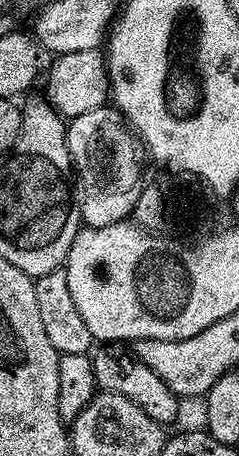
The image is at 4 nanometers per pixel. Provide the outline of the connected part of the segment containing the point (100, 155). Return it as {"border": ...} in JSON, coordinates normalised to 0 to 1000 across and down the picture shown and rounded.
{"border":[[[439,228],[297,261],[280,279],[285,331],[326,393],[326,441],[347,493],[368,500],[444,500],[481,487],[523,485],[569,454],[611,399],[603,364],[586,357],[590,322],[523,252],[481,230]]]}

